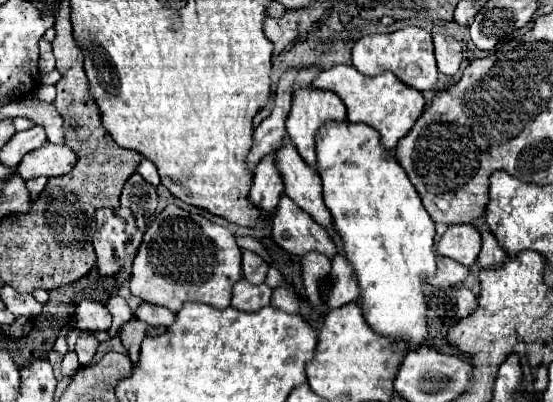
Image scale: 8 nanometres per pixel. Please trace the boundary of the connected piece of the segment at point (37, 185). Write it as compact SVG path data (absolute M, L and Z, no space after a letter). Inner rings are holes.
M41 176L41 178L33 178L33 180L27 180L27 188L29 188L29 194L31 194L31 200L37 200L37 196L43 192L47 184L47 178Z

